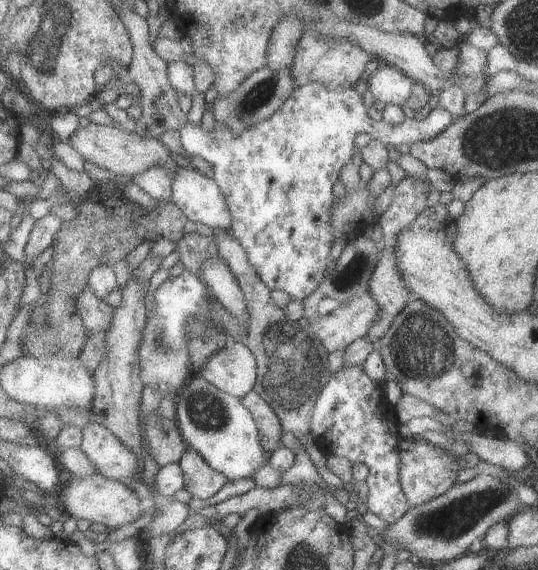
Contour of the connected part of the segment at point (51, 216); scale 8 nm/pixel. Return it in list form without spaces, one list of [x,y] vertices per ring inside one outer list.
[[[47,213],[40,220],[36,221],[35,227],[30,235],[29,243],[26,247],[27,267],[33,269],[33,261],[35,258],[51,243],[56,240],[57,231],[63,227],[63,219],[55,213]]]

